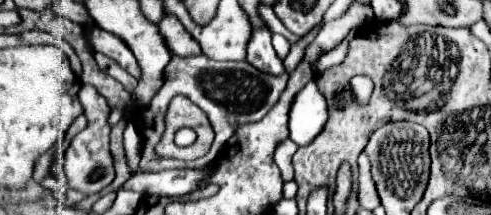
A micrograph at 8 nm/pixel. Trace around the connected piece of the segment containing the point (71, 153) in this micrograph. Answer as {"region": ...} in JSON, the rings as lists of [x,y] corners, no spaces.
{"region":[[[83,84],[81,92],[79,92],[79,100],[83,104],[85,116],[89,120],[89,126],[77,134],[65,154],[63,160],[63,168],[67,174],[67,186],[81,190],[85,194],[97,194],[101,192],[105,186],[109,186],[115,178],[115,168],[113,168],[113,156],[109,150],[109,126],[107,126],[107,116],[111,112],[111,108],[107,106],[105,98],[89,84]]]}

